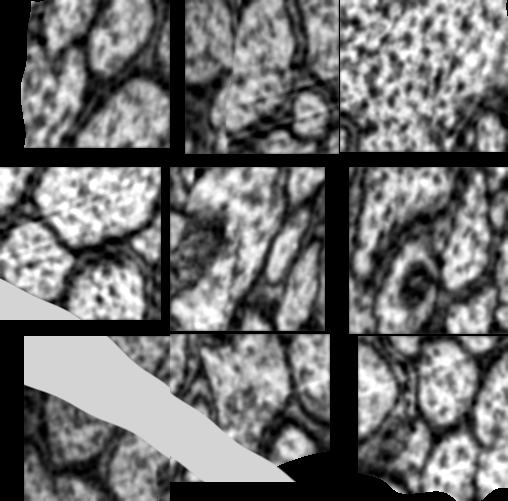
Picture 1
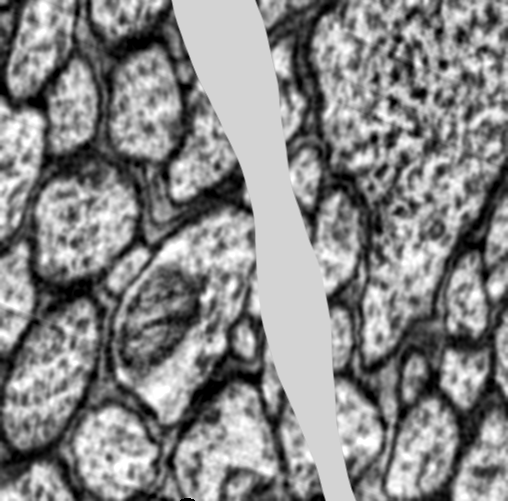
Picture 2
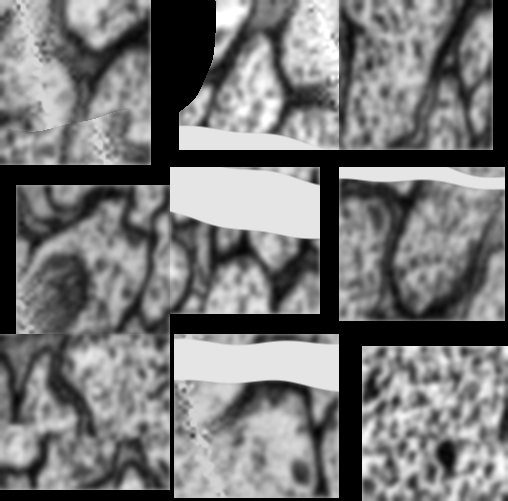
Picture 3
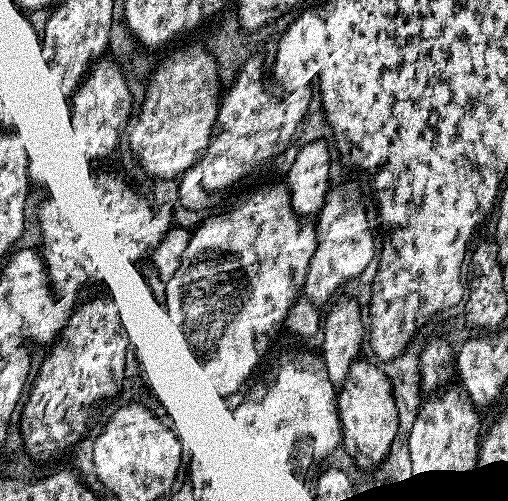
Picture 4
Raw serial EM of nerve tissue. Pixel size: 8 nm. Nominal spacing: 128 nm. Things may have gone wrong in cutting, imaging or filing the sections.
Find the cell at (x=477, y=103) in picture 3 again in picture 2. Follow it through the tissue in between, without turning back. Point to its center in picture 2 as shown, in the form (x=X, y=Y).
(x=498, y=279)

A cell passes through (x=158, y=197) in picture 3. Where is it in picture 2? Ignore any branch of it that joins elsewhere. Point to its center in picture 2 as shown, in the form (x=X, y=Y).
(x=301, y=177)

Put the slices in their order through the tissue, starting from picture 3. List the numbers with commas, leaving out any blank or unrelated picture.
3, 4, 2, 1

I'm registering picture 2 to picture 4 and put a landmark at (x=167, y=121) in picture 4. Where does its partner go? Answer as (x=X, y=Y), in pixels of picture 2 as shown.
(x=141, y=127)

